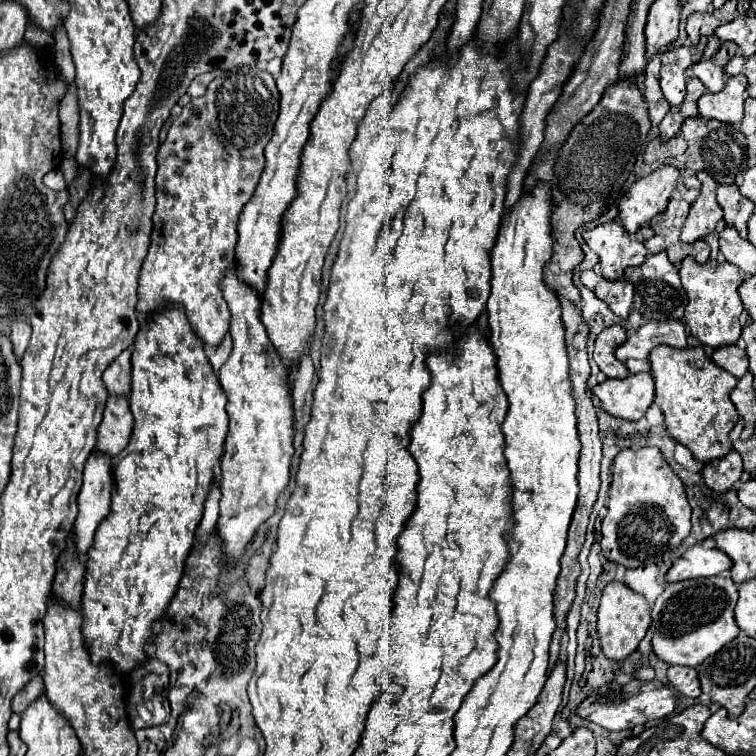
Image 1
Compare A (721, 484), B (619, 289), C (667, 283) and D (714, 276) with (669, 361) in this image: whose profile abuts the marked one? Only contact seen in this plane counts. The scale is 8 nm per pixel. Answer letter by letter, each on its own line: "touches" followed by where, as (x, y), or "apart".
A: touches (718, 458)
B: apart
C: apart
D: touches (724, 345)

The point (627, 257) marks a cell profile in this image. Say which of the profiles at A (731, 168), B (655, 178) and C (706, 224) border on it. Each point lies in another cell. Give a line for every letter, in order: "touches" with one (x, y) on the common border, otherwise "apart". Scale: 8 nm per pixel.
A: apart
B: touches (629, 230)
C: apart

